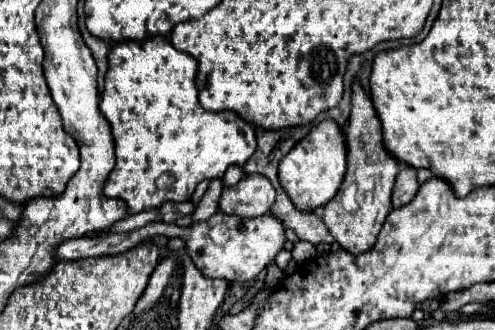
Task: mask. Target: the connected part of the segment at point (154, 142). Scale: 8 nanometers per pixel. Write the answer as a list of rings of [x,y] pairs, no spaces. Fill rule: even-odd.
[[[157,35],[155,39],[143,39],[143,43],[115,43],[109,51],[109,69],[107,69],[107,75],[105,75],[105,89],[103,89],[103,95],[101,95],[101,113],[105,115],[105,119],[111,123],[111,129],[113,129],[113,137],[115,137],[115,157],[117,157],[117,163],[115,163],[115,169],[111,171],[107,183],[105,183],[105,195],[107,197],[115,197],[115,199],[123,199],[127,203],[127,209],[129,213],[141,213],[141,211],[151,211],[155,207],[159,207],[163,201],[189,201],[197,183],[203,181],[203,179],[215,179],[215,177],[223,177],[227,167],[229,165],[239,165],[243,167],[245,161],[253,155],[255,151],[255,129],[253,125],[249,125],[245,119],[241,119],[241,115],[235,115],[235,113],[207,113],[201,103],[199,103],[199,89],[195,87],[195,71],[199,71],[199,63],[195,63],[195,59],[191,59],[191,55],[183,53],[183,51],[175,51],[175,47],[171,47],[169,39],[167,37],[161,37]],[[161,173],[173,173],[175,175],[175,187],[171,191],[159,191],[155,181]]]

